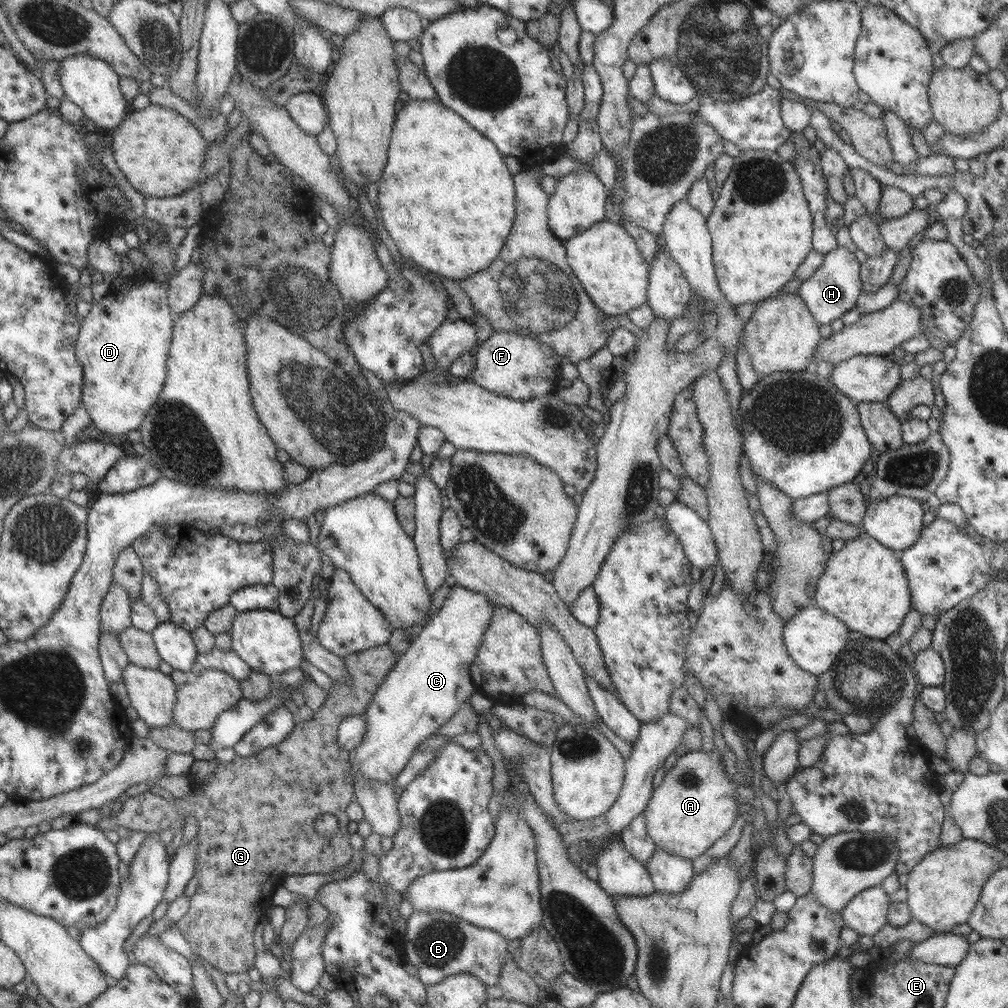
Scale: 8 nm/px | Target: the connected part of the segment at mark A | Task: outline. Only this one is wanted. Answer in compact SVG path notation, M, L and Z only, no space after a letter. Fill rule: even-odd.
M687 751L678 756L674 767L665 770L660 785L651 791L651 798L644 809L646 831L655 847L661 847L671 854L684 859L695 860L703 854L712 842L721 838L733 826L738 813L736 785L727 778L724 763L720 761L717 752Z

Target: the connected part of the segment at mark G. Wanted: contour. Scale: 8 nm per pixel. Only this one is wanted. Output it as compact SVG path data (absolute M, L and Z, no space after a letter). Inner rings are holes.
M381 644L358 653L349 653L343 660L350 680L332 685L324 703L314 711L311 720L299 721L285 740L251 757L235 756L229 763L217 761L209 781L203 786L193 782L187 797L174 798L177 799L175 806L170 806L158 795L144 791L135 796L123 797L122 807L117 814L110 813L105 817L99 809L76 814L77 822L94 826L97 830L115 831L117 826L123 826L128 830L147 833L171 830L173 834L178 828L183 828L185 817L193 816L198 826L198 851L193 872L197 890L190 897L188 912L175 923L175 927L189 943L191 951L222 974L239 974L254 967L254 938L262 924L264 910L271 904L271 892L281 885L283 875L331 874L335 870L339 871L355 853L348 843L349 820L345 812L347 805L354 800L354 788L349 753L341 750L336 743L338 726L342 718L364 712L377 687L392 670L397 656L387 644ZM319 814L332 814L338 820L338 831L333 837L322 837L313 828L313 820Z

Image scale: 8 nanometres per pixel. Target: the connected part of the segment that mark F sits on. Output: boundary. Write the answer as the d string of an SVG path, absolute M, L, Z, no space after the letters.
M495 331L474 354L471 382L491 394L527 401L554 392L560 379L559 370L558 356L549 345L515 331Z

